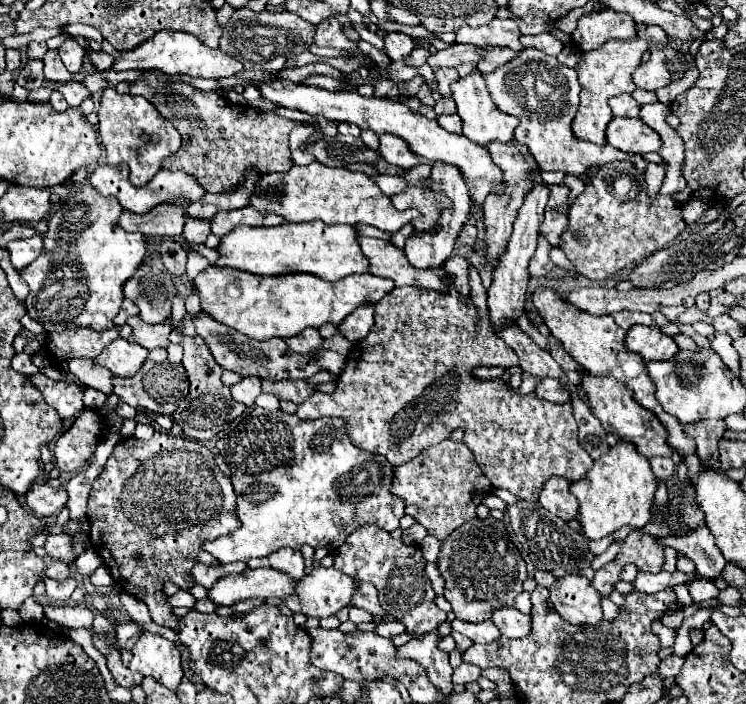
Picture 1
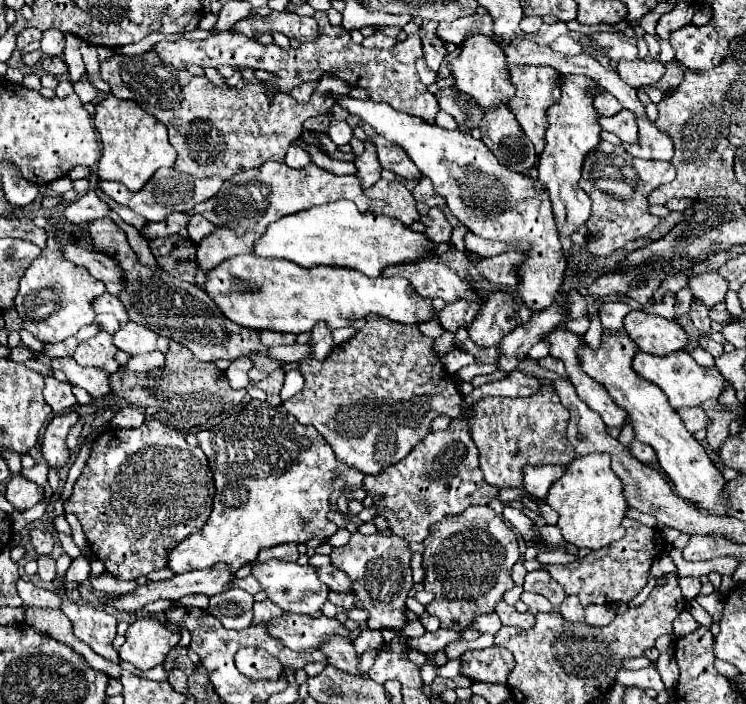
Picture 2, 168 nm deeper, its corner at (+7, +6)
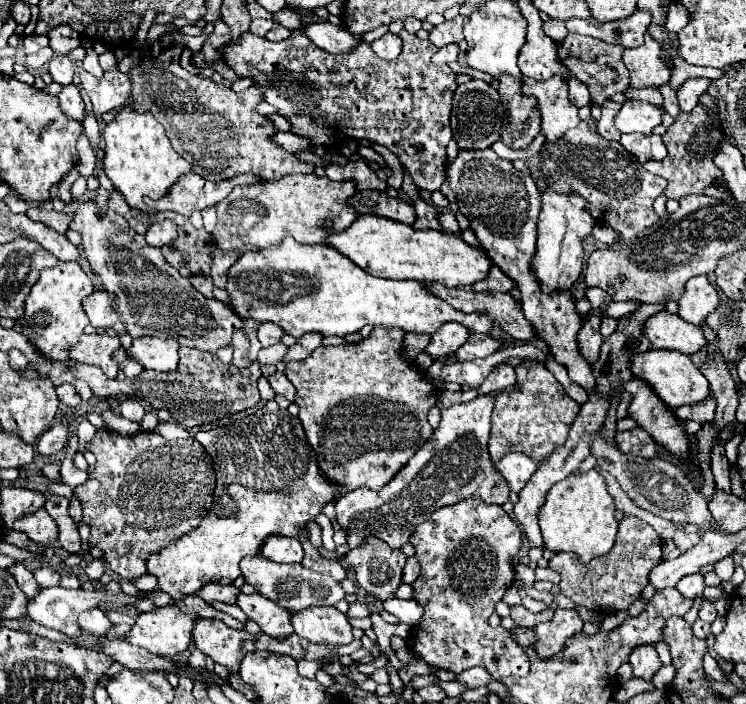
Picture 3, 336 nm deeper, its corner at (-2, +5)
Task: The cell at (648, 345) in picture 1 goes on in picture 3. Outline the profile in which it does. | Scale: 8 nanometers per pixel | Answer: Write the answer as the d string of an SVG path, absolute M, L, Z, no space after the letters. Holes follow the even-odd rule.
M666 310L658 312L646 322L644 334L648 336L652 348L678 350L688 356L706 346L702 326L690 324L678 314L670 314Z

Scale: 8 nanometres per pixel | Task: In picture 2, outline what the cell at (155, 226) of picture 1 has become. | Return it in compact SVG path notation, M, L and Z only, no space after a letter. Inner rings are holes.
M87 191L85 195L69 203L69 207L63 211L63 217L77 225L85 225L85 223L103 219L109 213L111 213L111 207L95 191Z

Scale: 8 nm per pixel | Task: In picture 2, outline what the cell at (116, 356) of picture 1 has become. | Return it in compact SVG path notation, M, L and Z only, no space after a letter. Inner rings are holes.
M99 331L95 337L81 341L75 349L73 359L81 367L99 367L109 373L119 371L119 363L115 361L117 347L113 345L113 335L107 331Z

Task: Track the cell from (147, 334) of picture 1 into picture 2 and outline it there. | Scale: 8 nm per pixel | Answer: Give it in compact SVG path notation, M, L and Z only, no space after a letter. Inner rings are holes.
M127 321L113 337L113 343L117 349L127 351L131 355L149 353L155 349L167 351L167 337L163 337L159 331L151 331L145 325Z

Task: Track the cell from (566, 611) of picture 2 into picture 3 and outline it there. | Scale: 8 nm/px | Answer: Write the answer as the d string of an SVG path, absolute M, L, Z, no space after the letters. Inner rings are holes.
M556 610L554 618L546 624L538 624L532 628L532 632L536 634L534 640L534 650L538 652L538 656L546 658L546 656L556 656L564 642L572 636L576 636L582 630L584 622L580 620L576 610Z

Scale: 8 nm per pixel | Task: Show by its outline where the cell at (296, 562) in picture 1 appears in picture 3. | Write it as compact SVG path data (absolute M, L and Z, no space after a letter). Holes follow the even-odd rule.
M270 536L266 544L262 544L262 554L276 562L302 562L304 550L298 540L290 540L290 536Z

